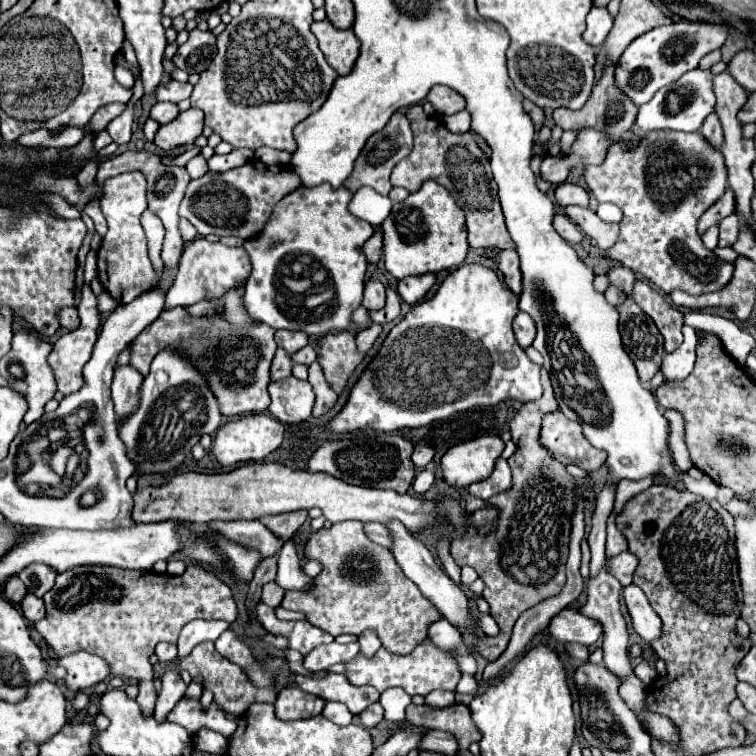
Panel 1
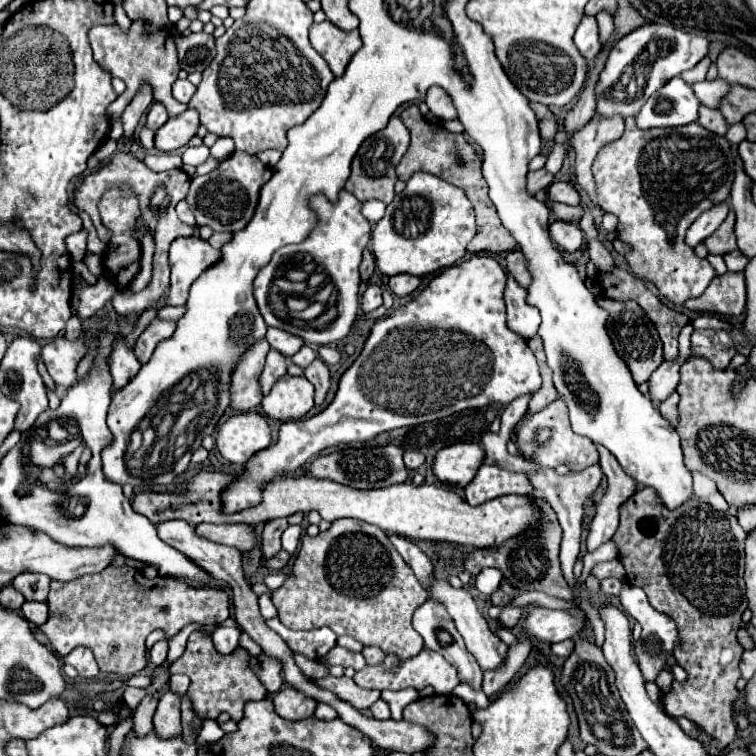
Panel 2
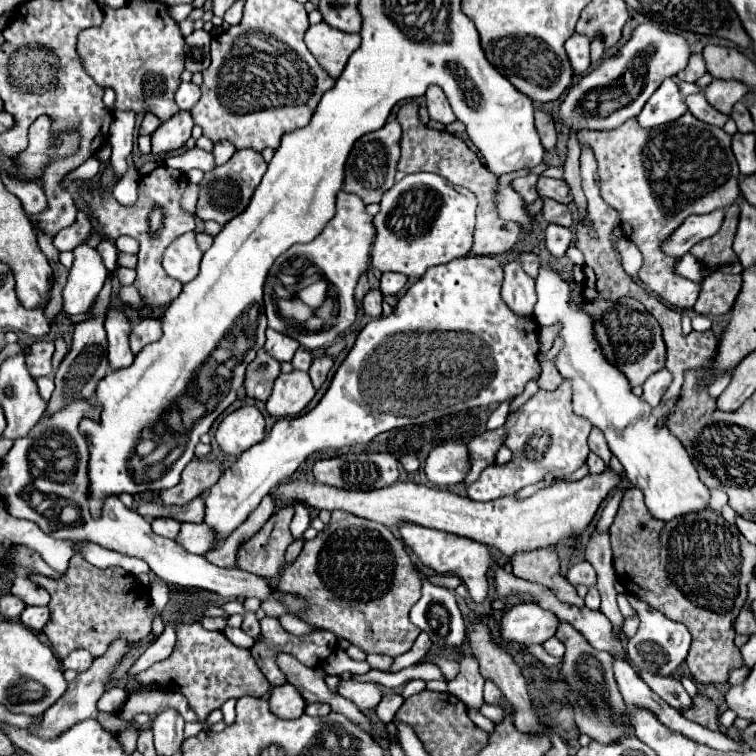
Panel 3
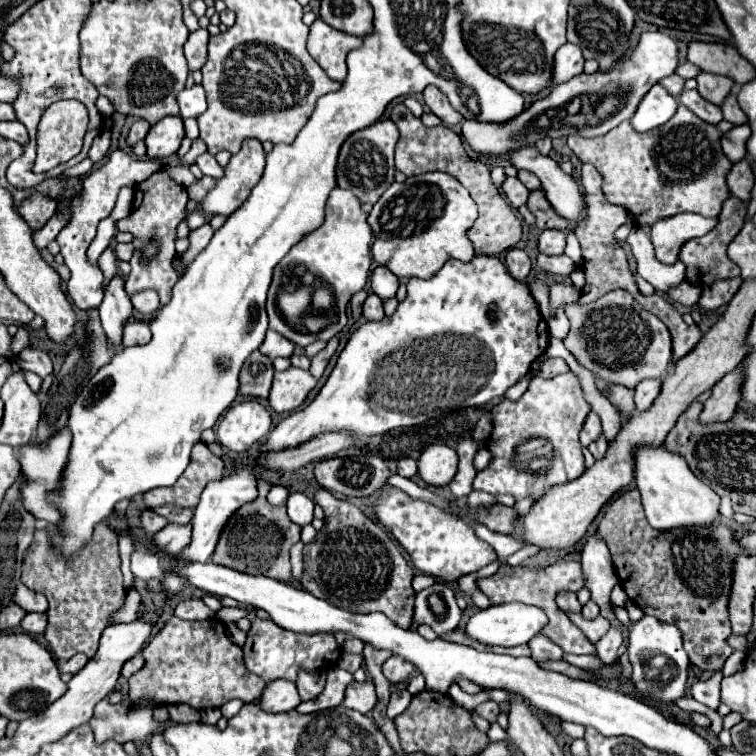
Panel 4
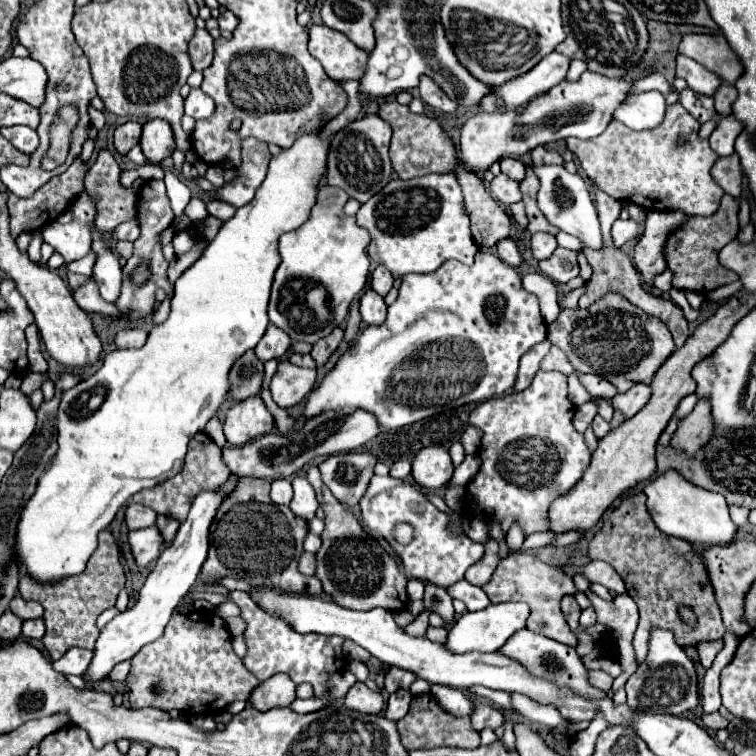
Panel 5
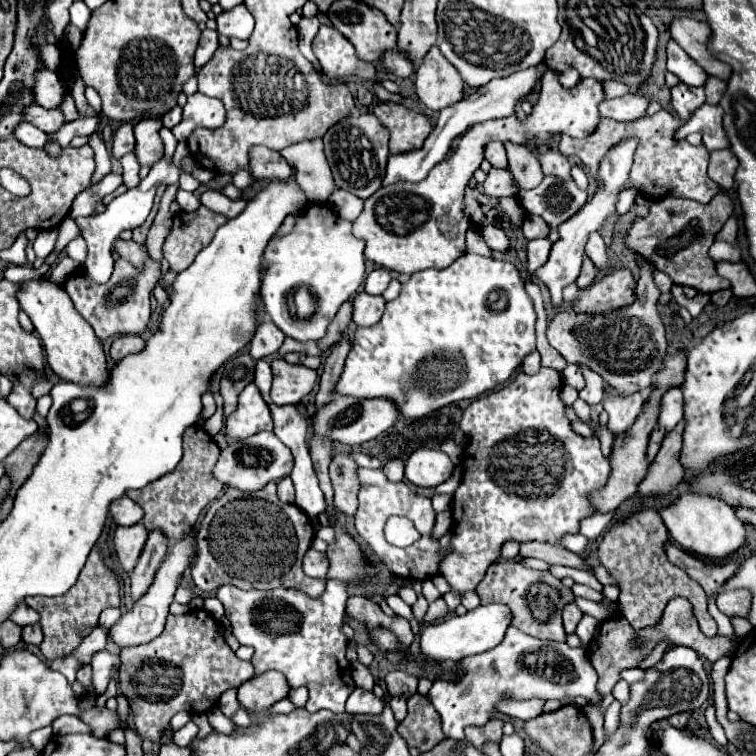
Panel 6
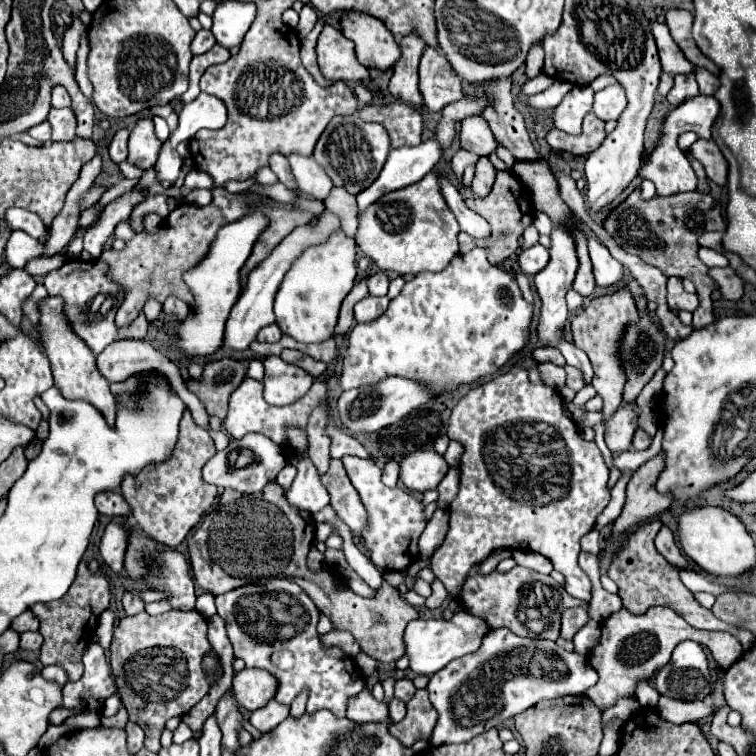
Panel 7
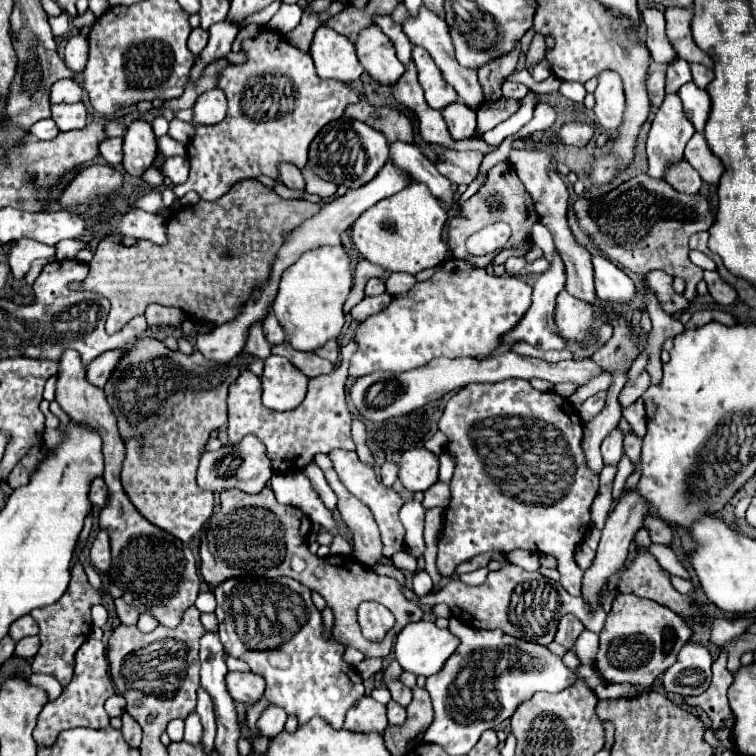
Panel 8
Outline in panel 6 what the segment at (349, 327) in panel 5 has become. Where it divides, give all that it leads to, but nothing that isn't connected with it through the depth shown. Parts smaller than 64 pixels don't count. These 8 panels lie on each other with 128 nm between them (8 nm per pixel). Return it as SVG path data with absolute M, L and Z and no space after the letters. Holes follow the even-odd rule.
M340 340L330 350L328 358L324 360L324 372L320 376L320 388L316 392L316 410L326 406L328 402L332 402L332 398L336 394L336 384L338 384L342 370L344 370L344 360L346 360L348 352L350 352L350 342Z

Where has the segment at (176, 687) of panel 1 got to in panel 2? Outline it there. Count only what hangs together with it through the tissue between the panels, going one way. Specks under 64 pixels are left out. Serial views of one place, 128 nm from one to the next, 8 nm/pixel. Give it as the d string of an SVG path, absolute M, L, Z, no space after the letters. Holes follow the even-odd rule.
M164 692L156 714L154 714L154 732L162 740L170 740L182 734L182 724L180 724L180 696L174 692Z

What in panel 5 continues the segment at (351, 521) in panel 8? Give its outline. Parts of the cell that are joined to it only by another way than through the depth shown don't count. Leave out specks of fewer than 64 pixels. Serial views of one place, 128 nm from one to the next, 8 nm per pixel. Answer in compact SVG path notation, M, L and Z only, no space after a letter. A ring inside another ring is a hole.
M344 452L324 460L318 468L322 482L330 488L334 498L352 508L362 498L368 478L372 478L376 458L366 452Z

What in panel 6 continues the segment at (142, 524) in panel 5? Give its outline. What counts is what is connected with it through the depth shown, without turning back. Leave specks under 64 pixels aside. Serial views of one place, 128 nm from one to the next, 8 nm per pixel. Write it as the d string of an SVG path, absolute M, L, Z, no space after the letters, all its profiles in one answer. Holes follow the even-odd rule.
M122 496L122 498L118 498L118 500L114 500L114 502L110 504L110 516L112 516L112 520L114 520L116 524L120 524L120 526L130 526L130 524L140 522L140 518L144 516L144 512L142 512L142 508L140 508L136 502L132 502L128 496Z

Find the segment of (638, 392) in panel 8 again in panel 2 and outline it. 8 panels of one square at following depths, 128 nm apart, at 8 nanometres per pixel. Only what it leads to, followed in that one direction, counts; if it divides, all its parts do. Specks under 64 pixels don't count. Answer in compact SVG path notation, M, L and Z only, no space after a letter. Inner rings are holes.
M728 202L716 204L708 212L700 214L686 232L686 244L690 248L696 248L704 238L708 238L710 234L716 232L716 228L724 222L726 214L728 214ZM598 298L598 306L604 308L610 318L608 318L608 336L616 348L616 352L620 354L620 358L626 362L626 366L632 372L632 378L636 384L642 384L650 378L650 374L664 362L662 356L662 342L658 338L656 326L652 324L652 320L646 316L646 312L640 308L640 304L636 304L634 300L628 302L618 302L612 298Z

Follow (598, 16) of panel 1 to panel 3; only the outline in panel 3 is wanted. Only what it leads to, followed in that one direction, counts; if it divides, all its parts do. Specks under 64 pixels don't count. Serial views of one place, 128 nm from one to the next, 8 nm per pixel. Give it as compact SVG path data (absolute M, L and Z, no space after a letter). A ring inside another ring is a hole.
M574 34L566 42L564 48L566 48L566 54L568 54L568 60L570 60L574 74L586 72L590 66L590 40L584 38L582 34Z

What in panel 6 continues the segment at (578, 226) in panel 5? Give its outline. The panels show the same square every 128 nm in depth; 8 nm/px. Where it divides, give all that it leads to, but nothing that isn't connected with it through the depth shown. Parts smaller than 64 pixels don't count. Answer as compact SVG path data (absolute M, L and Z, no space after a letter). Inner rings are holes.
M546 176L540 186L520 190L518 198L528 214L542 216L552 228L556 228L586 202L588 192L580 190L574 182L560 182L560 178ZM592 232L590 238L588 238L586 256L594 262L598 272L602 272L602 274L610 272L612 262L610 262L610 256L608 256L608 246L604 244L604 240L602 240L602 236L598 232Z

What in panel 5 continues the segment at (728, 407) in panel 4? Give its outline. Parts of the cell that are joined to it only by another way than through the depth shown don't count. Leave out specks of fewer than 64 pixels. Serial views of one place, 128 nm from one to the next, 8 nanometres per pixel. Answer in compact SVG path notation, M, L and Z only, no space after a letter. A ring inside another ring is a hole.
M698 400L696 408L680 422L678 430L670 440L670 446L674 450L682 450L692 458L710 440L710 436L712 436L710 406L708 402Z

